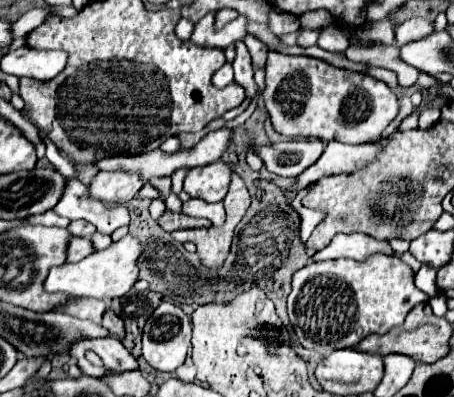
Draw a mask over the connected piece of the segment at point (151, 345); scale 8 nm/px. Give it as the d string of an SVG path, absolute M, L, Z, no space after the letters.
M162 302L154 314L146 320L146 328L144 328L144 336L142 336L142 354L146 358L146 362L162 372L172 372L176 368L180 368L190 352L192 346L192 320L190 316L176 304L172 302Z

